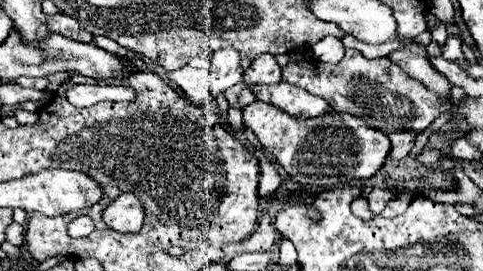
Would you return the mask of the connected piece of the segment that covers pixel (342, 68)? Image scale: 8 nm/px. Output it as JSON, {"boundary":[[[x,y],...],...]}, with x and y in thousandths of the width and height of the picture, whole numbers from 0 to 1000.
{"boundary":[[[718,181],[714,210],[698,240],[648,218],[627,232],[598,225],[586,247],[586,299],[681,373],[694,410],[752,432],[756,446],[764,446],[764,469],[785,476],[793,491],[872,483],[905,424],[934,402],[934,380],[909,380],[901,351],[884,336],[884,321],[876,321],[859,292],[847,292],[847,277],[834,277],[834,262],[826,262],[826,247],[818,247],[801,210],[760,218],[739,181]]]}

